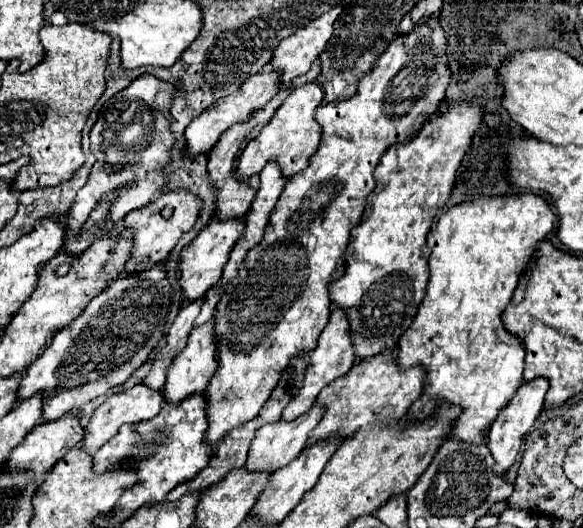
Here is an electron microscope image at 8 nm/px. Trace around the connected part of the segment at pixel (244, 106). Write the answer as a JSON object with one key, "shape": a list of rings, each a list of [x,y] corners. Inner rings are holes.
{"shape":[[[261,71],[251,75],[235,93],[217,99],[211,107],[207,107],[199,117],[193,119],[193,123],[185,129],[187,153],[189,155],[209,153],[225,129],[229,129],[233,123],[245,121],[251,111],[263,107],[263,103],[267,103],[275,93],[279,93],[279,89],[281,89],[281,71]]]}

